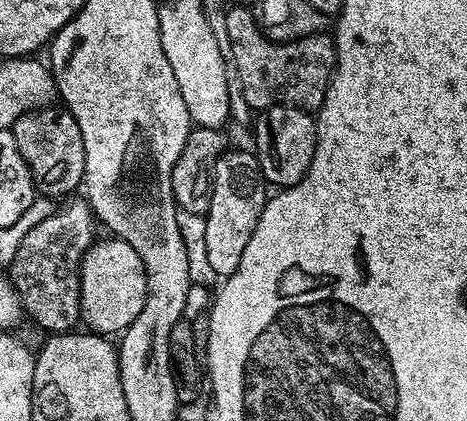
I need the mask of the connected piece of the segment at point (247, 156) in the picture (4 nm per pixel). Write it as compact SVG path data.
M232 147L217 159L212 169L212 194L208 197L208 212L203 214L202 221L204 257L220 279L226 279L238 271L238 263L242 263L242 251L246 251L246 243L250 243L250 235L254 235L254 227L258 227L258 219L264 210L264 189L266 182L255 152L243 153Z

